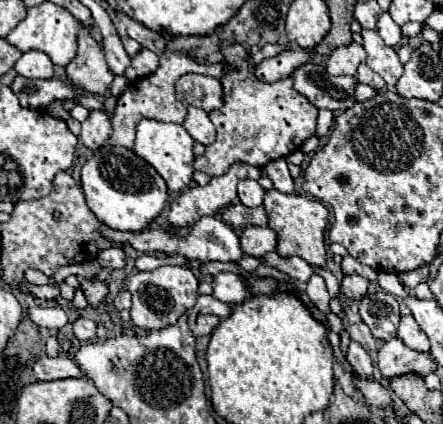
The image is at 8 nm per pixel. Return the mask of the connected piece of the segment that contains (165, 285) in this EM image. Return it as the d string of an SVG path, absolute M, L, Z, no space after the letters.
M157 267L149 273L133 273L127 281L127 291L131 293L131 323L139 329L163 329L167 325L177 323L177 319L195 305L197 299L197 277L191 273L191 269L185 267Z

